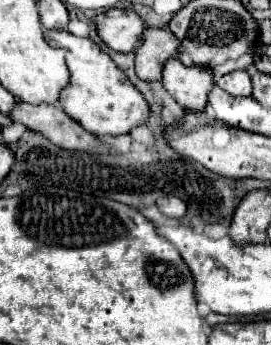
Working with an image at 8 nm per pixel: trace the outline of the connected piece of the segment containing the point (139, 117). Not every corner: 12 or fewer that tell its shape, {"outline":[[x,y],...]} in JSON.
{"outline":[[91,39],[67,49],[59,105],[93,135],[127,135],[151,107]]}

